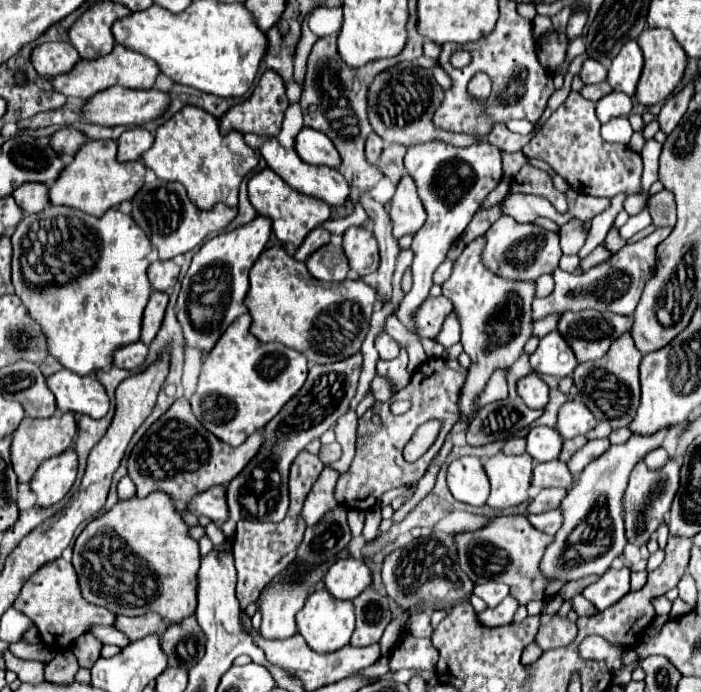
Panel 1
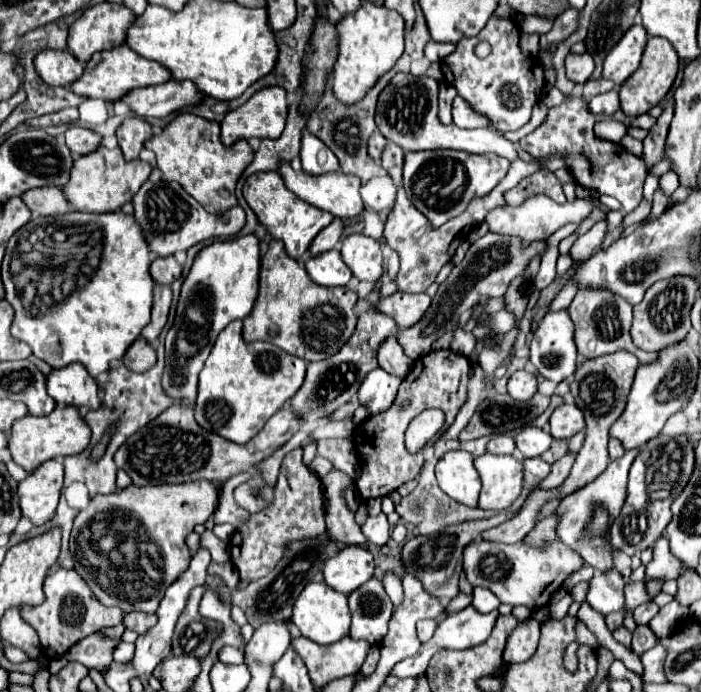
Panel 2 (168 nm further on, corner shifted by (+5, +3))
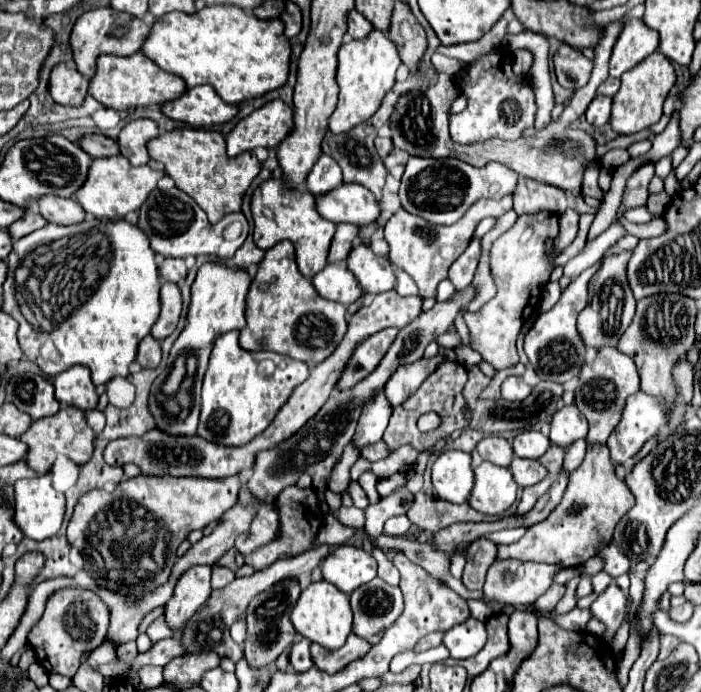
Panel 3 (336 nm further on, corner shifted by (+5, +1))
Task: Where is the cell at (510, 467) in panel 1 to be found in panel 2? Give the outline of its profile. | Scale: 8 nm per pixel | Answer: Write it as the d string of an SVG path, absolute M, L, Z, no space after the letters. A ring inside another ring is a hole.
M487 452L475 460L475 468L483 482L479 508L505 510L519 498L523 490L523 460Z

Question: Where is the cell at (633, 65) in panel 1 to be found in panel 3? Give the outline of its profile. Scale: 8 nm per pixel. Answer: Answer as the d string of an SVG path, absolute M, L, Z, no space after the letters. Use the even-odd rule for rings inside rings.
M629 18L613 46L609 76L621 78L623 72L637 66L659 48L659 32L651 30L641 18Z

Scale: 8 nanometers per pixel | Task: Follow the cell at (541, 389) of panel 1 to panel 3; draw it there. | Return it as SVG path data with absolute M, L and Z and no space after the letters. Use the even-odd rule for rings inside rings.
M511 376L501 384L501 396L509 402L521 402L531 392L531 386L525 384L521 376Z

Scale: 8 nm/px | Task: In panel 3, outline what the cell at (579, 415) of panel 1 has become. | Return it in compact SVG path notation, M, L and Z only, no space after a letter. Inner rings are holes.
M563 406L553 414L549 438L555 446L567 448L575 440L585 436L587 436L587 420L583 418L583 414L579 414L577 406Z

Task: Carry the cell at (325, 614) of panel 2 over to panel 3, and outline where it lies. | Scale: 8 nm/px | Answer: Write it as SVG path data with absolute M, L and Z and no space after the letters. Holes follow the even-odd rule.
M321 580L321 582L313 582L309 588L305 588L291 612L291 622L295 626L295 630L309 638L311 642L317 642L321 646L335 646L341 648L347 640L347 636L351 634L351 622L353 622L353 614L351 614L351 606L349 606L349 596L341 590L337 590L333 584Z

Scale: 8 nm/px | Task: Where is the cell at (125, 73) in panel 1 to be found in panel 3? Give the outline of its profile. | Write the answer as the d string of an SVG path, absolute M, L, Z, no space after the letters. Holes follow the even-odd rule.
M143 52L133 56L99 56L97 60L97 74L89 84L89 94L99 100L103 106L113 110L131 110L137 106L161 106L185 94L187 84L165 70L161 70L151 58Z

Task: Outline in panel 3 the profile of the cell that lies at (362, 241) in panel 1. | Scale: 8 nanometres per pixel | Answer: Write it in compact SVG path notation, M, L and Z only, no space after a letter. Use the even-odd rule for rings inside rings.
M365 244L351 250L347 268L353 272L365 294L383 294L395 288L395 272L387 258L379 258Z

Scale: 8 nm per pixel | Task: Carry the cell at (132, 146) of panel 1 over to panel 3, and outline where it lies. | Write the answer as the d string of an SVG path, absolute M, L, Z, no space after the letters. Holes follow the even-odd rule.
M139 118L139 120L127 122L127 126L119 134L121 154L125 158L129 158L129 162L133 166L147 164L151 160L149 152L147 152L147 142L151 138L155 138L157 134L159 134L159 126L157 126L157 122L153 122L149 118Z

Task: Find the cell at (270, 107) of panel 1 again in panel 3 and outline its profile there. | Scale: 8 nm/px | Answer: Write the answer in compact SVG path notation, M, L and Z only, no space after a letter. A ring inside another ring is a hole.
M273 100L235 124L235 128L227 134L227 154L233 158L257 146L277 148L291 130L293 110L285 102Z

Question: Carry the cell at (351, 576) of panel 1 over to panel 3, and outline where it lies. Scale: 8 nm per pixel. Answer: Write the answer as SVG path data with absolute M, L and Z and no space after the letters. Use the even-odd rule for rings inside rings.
M337 546L321 564L323 578L351 594L355 588L371 582L377 576L377 562L371 552L357 546Z

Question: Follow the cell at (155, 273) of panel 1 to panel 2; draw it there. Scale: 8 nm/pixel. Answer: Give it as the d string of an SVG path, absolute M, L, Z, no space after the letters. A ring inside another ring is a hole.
M173 256L155 258L155 260L151 262L149 274L151 274L151 278L153 278L157 284L171 284L175 278L181 276L181 266L175 262Z

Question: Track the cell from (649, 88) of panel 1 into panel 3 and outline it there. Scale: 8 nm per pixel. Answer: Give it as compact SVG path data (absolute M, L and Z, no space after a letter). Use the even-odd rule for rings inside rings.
M651 54L647 56L639 66L631 68L627 74L621 76L621 90L617 96L613 96L613 110L611 110L611 128L617 134L635 134L641 130L651 128L659 122L663 116L663 102L669 94L669 90L675 84L675 70L663 54Z

